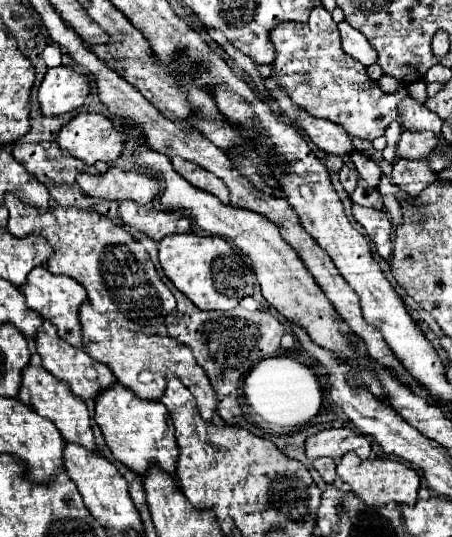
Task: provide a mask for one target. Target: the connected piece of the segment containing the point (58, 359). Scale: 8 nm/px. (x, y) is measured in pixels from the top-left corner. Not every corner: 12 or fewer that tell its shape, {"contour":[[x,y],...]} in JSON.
{"contour":[[43,320],[35,344],[43,368],[83,400],[115,382],[109,366],[59,338]]}

